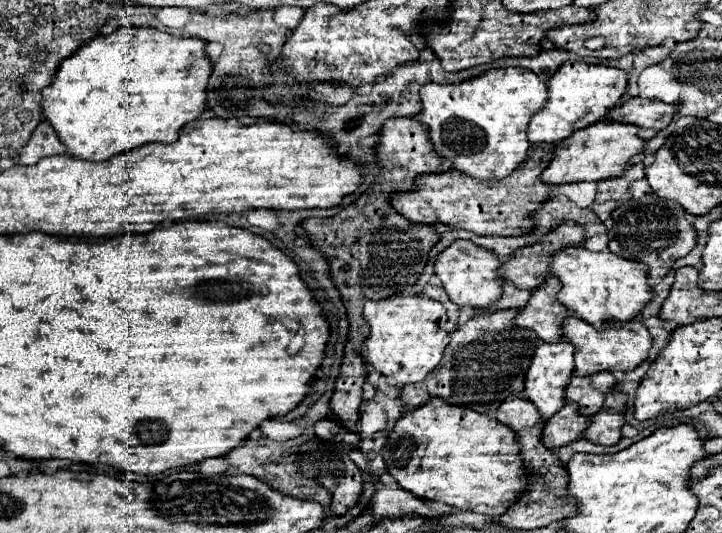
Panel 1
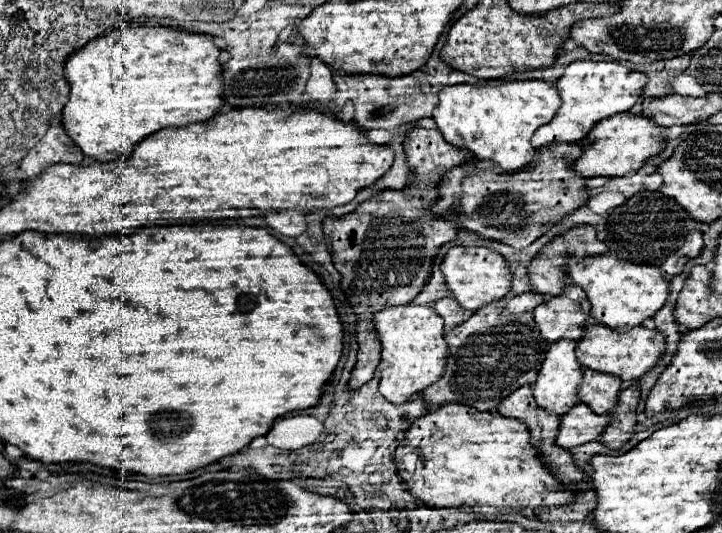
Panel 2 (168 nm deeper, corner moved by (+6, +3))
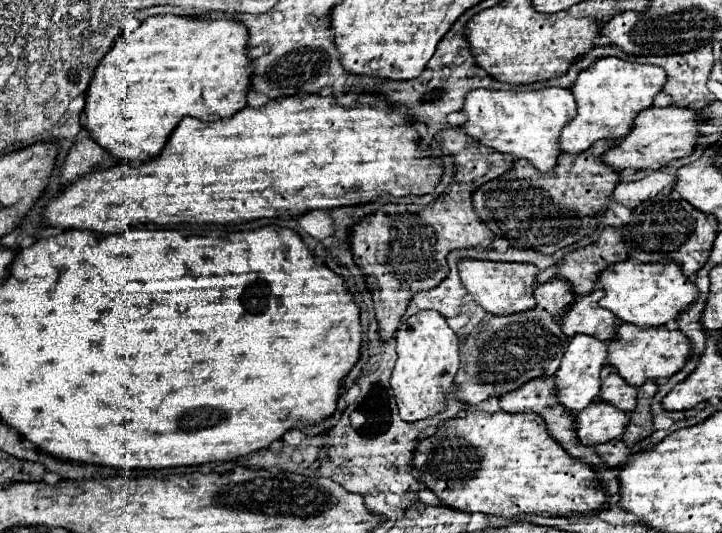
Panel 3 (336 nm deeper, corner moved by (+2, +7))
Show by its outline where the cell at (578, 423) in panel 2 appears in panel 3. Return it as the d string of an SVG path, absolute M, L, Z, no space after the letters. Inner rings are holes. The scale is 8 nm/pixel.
M594 402L576 414L576 434L582 444L596 446L622 438L628 422L630 418L626 412L604 402Z

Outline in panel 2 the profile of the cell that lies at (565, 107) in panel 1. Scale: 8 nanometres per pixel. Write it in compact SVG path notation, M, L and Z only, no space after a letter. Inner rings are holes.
M594 60L572 62L564 70L564 76L556 82L556 88L562 98L562 108L558 110L558 116L554 116L550 124L538 128L538 132L532 136L534 148L542 148L556 142L576 142L576 144L582 142L600 120L632 110L632 106L640 102L640 94L646 82L648 82L646 74L630 70L620 62L594 62Z

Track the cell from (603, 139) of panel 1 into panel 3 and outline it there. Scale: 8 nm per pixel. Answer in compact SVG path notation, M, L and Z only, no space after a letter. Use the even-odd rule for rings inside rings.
M678 106L646 108L636 116L626 138L616 142L614 148L608 148L602 154L602 162L614 166L616 170L624 170L624 168L646 170L646 168L656 168L656 164L666 166L670 160L684 158L694 150L698 128L700 124L696 122L694 110L690 108L678 108Z

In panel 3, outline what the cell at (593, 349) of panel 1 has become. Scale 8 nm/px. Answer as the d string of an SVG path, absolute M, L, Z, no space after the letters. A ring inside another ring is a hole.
M620 324L616 328L616 336L608 340L606 346L608 346L608 364L614 366L620 372L620 376L632 386L640 386L652 378L658 380L676 374L690 356L688 338L680 330L668 330L664 326L640 330L638 326L632 324Z

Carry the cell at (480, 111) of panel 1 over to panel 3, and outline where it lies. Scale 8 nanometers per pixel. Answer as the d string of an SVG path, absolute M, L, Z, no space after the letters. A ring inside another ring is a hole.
M540 88L540 90L470 90L464 98L464 106L462 112L466 114L466 122L462 126L458 126L462 132L466 132L468 136L472 136L474 140L482 142L488 148L494 148L496 152L502 154L512 154L516 158L524 158L528 160L534 168L538 168L540 172L550 172L556 164L556 158L560 154L556 140L560 130L574 118L576 114L576 102L574 96L568 88Z

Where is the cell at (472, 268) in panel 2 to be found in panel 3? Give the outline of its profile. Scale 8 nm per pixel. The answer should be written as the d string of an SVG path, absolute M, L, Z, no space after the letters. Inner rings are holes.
M458 260L458 272L462 278L464 288L474 298L478 306L482 306L490 314L506 316L514 312L524 312L534 308L536 300L532 296L532 286L536 282L538 268L532 264L518 264L518 262L492 262L492 260Z

